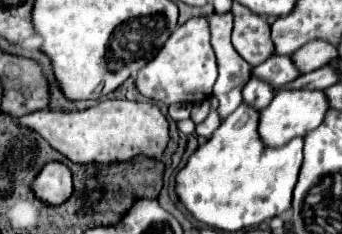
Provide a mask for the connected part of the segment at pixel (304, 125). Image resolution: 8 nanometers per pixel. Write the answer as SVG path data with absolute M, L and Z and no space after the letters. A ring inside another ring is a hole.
M278 91L272 103L260 111L258 135L268 147L282 147L296 137L304 137L308 131L316 129L326 113L326 97L322 91Z

